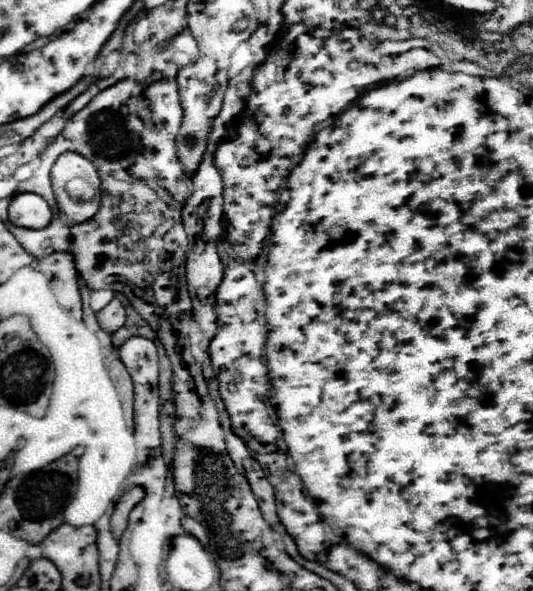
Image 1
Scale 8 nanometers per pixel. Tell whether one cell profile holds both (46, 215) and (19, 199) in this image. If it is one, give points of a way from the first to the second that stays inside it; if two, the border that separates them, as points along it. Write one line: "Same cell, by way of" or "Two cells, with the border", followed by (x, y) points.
Same cell, by way of (33, 205)

